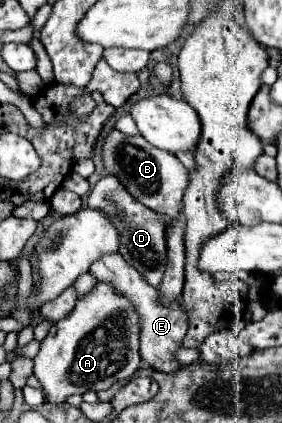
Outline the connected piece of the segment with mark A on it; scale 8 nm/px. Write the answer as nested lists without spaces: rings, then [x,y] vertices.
[[[97,284],[83,300],[77,302],[73,312],[65,318],[53,324],[47,338],[41,342],[41,350],[35,356],[35,368],[33,374],[41,382],[43,392],[47,394],[47,402],[53,406],[67,404],[67,398],[73,394],[85,394],[87,390],[99,392],[107,390],[119,380],[131,378],[135,370],[141,366],[139,356],[139,318],[133,312],[133,306],[127,298],[119,296],[109,288],[107,284]]]

